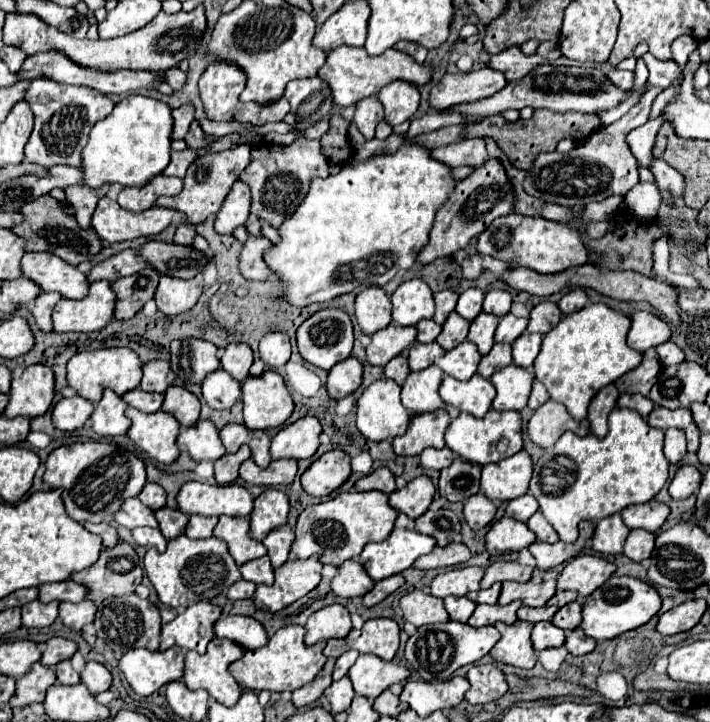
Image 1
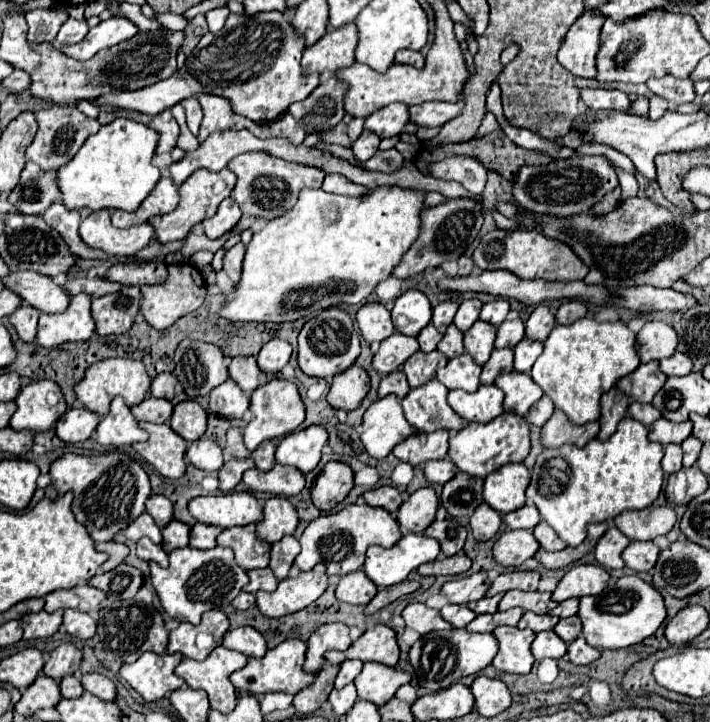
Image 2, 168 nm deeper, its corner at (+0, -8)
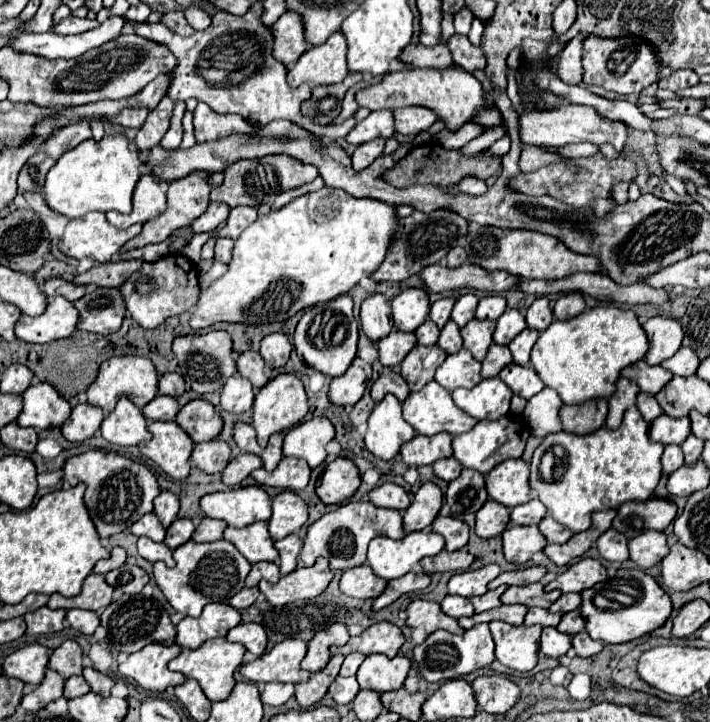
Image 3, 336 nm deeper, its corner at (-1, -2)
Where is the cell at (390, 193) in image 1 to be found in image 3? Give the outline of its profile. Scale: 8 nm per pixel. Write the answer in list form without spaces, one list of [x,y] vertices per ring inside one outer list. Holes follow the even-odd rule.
[[[323,187],[293,199],[285,207],[259,217],[241,233],[241,237],[235,241],[229,271],[211,283],[209,289],[201,291],[197,309],[191,315],[191,327],[201,329],[219,321],[247,325],[285,321],[305,307],[327,303],[349,293],[363,277],[373,275],[373,271],[385,261],[391,239],[399,229],[397,221],[397,205],[369,197],[355,199],[349,193],[333,187]]]

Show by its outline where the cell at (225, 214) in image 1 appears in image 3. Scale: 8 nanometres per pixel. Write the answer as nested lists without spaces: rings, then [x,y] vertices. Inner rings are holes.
[[[217,201],[217,203],[209,203],[207,211],[191,223],[191,229],[193,229],[195,233],[211,233],[211,231],[215,231],[223,221],[227,221],[229,213],[231,213],[231,207],[229,207],[227,203],[219,203],[219,201]]]

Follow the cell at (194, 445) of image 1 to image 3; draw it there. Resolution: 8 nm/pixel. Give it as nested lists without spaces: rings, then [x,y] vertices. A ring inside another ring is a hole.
[[[213,439],[213,441],[197,443],[193,447],[191,459],[205,473],[221,473],[223,467],[229,463],[229,453],[231,449],[225,441]]]

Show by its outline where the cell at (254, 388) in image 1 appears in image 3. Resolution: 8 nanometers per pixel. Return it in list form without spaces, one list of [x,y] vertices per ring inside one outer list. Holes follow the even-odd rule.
[[[277,375],[275,379],[271,379],[267,385],[263,385],[257,395],[255,395],[255,403],[253,403],[253,429],[257,431],[257,441],[261,447],[267,445],[267,439],[273,433],[281,433],[291,429],[293,425],[297,425],[309,411],[309,401],[305,395],[305,387],[301,383],[299,377],[295,375]]]

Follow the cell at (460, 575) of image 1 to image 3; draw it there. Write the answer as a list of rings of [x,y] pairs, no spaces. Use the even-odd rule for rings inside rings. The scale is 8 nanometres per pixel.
[[[485,565],[477,571],[463,571],[455,573],[449,579],[449,593],[461,595],[461,597],[475,597],[487,593],[487,583],[493,581],[501,573],[499,565]]]

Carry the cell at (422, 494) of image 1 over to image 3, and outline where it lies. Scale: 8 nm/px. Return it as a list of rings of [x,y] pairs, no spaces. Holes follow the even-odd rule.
[[[423,483],[415,493],[413,503],[405,509],[405,515],[403,515],[405,531],[409,533],[409,531],[419,531],[429,527],[437,517],[441,503],[443,503],[441,489],[435,483]]]

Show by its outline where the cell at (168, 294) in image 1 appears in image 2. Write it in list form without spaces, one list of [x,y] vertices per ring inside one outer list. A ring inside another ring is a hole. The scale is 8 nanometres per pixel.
[[[174,263],[168,265],[168,277],[160,285],[144,285],[140,287],[142,299],[140,299],[140,315],[146,319],[148,325],[154,329],[168,329],[174,321],[180,317],[196,311],[204,299],[206,299],[206,283],[200,273],[192,263]]]

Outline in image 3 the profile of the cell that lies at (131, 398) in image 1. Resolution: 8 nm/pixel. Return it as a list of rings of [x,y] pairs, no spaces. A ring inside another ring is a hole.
[[[157,395],[151,403],[147,403],[141,413],[149,421],[173,421],[179,411],[179,403],[175,397],[169,395]]]

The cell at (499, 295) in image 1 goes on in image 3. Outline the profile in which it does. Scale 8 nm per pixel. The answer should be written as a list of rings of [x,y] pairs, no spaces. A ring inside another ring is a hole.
[[[487,295],[487,297],[483,297],[479,301],[477,319],[491,319],[491,321],[495,321],[495,319],[499,319],[503,315],[505,307],[507,307],[505,297],[501,297],[501,295]]]

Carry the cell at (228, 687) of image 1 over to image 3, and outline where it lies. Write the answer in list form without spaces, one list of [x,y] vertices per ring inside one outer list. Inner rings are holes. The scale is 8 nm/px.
[[[219,637],[219,639],[205,641],[199,649],[193,649],[193,651],[191,649],[183,649],[181,655],[175,657],[169,663],[169,669],[183,673],[187,679],[195,679],[211,701],[223,701],[233,691],[233,685],[235,685],[233,673],[243,663],[243,655],[245,655],[245,647],[243,645],[229,643],[227,639]]]

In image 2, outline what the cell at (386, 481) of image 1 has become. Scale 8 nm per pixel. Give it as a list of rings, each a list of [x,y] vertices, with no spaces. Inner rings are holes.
[[[390,485],[366,491],[362,495],[362,499],[364,499],[366,505],[370,505],[370,507],[382,507],[388,513],[396,513],[400,509],[400,505],[402,505],[400,491],[396,487],[390,487]]]

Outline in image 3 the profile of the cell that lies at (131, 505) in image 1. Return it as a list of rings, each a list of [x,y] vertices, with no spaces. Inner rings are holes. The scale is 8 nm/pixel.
[[[147,513],[139,521],[135,521],[131,525],[131,533],[137,535],[137,537],[145,535],[145,537],[157,541],[157,543],[161,543],[165,539],[165,529],[161,527],[161,523],[159,523],[159,519],[157,519],[155,513]]]

